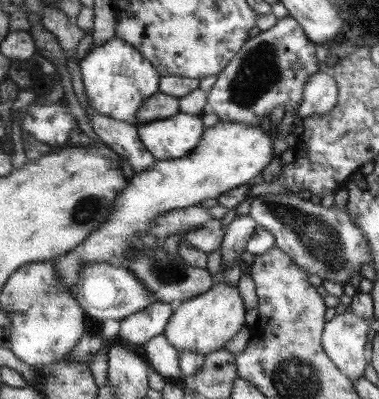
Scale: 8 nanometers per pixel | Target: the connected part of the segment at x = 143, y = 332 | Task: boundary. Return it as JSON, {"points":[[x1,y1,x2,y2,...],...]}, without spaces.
{"points":[[153,302,141,312,136,312,120,320,115,338,130,344,130,347,140,347,148,339,162,333,171,314,170,304]]}

